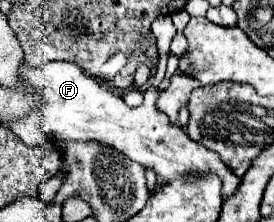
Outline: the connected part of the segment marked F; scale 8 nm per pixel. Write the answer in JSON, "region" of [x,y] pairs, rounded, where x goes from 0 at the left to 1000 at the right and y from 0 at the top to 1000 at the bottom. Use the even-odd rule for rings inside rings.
{"region":[[[577,77],[555,104],[555,140],[577,176],[577,239],[584,248],[573,320],[555,360],[555,392],[526,428],[526,464],[511,482],[474,491],[445,437],[401,401],[380,401],[358,383],[350,356],[299,329],[285,293],[263,284],[175,284],[161,302],[117,302],[88,284],[88,347],[95,365],[161,437],[161,563],[175,599],[197,599],[204,626],[270,626],[270,635],[350,635],[365,653],[394,653],[423,671],[431,689],[453,689],[467,716],[511,734],[518,752],[547,752],[569,770],[569,788],[599,815],[628,815],[628,797],[664,797],[672,779],[723,770],[752,779],[774,761],[810,815],[810,887],[839,887],[854,851],[876,833],[876,797],[861,797],[839,761],[810,743],[810,725],[774,689],[766,671],[745,671],[745,653],[701,635],[657,572],[628,563],[613,527],[599,527],[584,500],[569,500],[569,446],[577,446],[577,383],[602,347],[609,297],[613,203],[642,158],[642,122],[620,86]]]}

